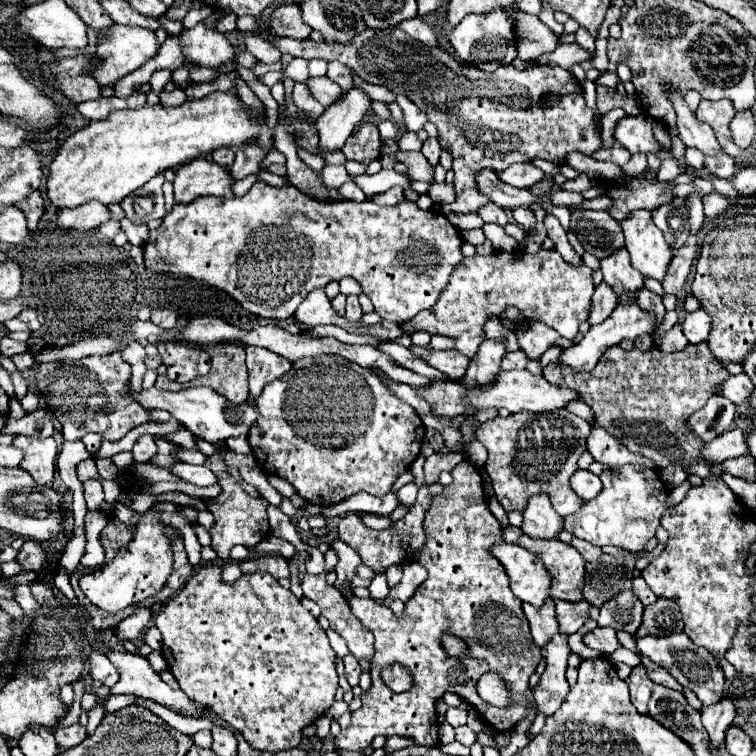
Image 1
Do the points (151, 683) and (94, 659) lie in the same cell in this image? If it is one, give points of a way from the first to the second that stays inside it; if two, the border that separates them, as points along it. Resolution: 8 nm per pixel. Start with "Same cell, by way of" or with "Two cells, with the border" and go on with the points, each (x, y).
Two cells, with the border (106, 654), (119, 672), (118, 682), (116, 682), (116, 684), (114, 684), (114, 686), (110, 688)

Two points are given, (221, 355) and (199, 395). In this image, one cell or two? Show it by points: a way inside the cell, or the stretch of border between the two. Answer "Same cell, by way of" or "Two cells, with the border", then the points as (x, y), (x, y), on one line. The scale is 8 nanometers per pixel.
Two cells, with the border (192, 385), (212, 388), (212, 390), (219, 392), (223, 399), (234, 404), (234, 406), (243, 404), (246, 401)

